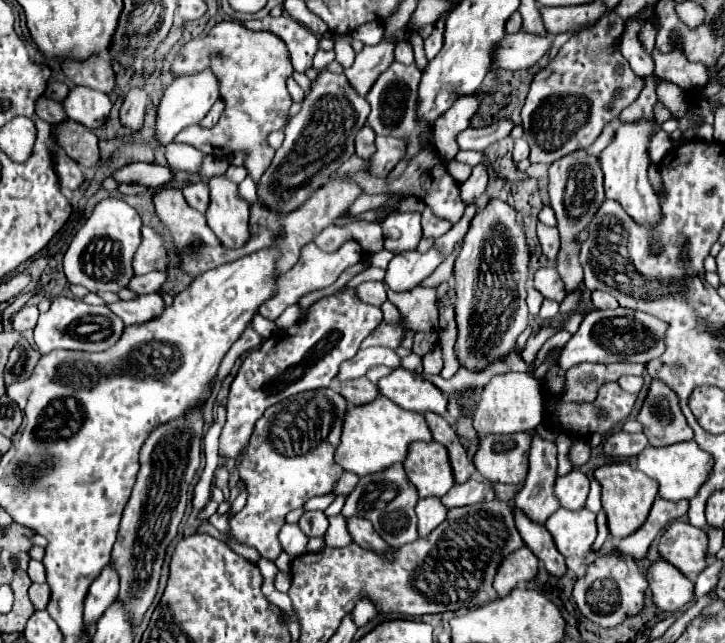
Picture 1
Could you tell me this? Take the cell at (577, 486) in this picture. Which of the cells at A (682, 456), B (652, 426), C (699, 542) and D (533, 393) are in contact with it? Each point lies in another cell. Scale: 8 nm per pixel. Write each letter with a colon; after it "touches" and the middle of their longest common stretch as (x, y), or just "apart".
A: apart
B: apart
C: apart
D: apart

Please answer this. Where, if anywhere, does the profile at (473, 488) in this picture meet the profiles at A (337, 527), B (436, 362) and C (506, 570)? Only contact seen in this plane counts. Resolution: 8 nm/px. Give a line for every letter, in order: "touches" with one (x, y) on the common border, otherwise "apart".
A: apart
B: apart
C: apart

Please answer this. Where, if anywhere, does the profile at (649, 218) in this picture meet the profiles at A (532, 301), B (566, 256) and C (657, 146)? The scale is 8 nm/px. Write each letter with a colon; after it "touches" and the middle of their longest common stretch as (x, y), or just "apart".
A: apart
B: touches (602, 176)
C: touches (648, 145)

